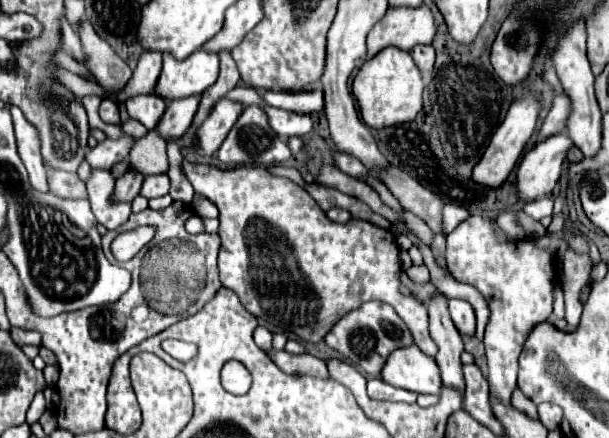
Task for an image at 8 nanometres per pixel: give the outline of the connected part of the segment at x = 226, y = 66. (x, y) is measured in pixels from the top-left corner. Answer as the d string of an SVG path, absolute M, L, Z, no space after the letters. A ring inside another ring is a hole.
M222 50L220 52L220 76L218 80L202 94L200 98L200 106L198 112L194 116L194 122L190 128L196 128L196 124L200 124L200 120L204 120L204 116L208 116L208 108L212 108L212 104L216 104L228 90L232 90L240 80L238 68L230 56L230 50Z

